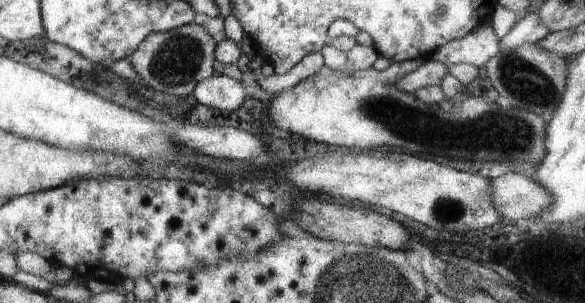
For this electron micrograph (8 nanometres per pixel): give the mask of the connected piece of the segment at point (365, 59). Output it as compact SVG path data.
M326 43L319 52L326 67L330 67L334 71L340 71L344 75L348 75L352 71L372 68L372 64L378 56L374 46L365 47L358 44L354 44L354 47L343 52Z

